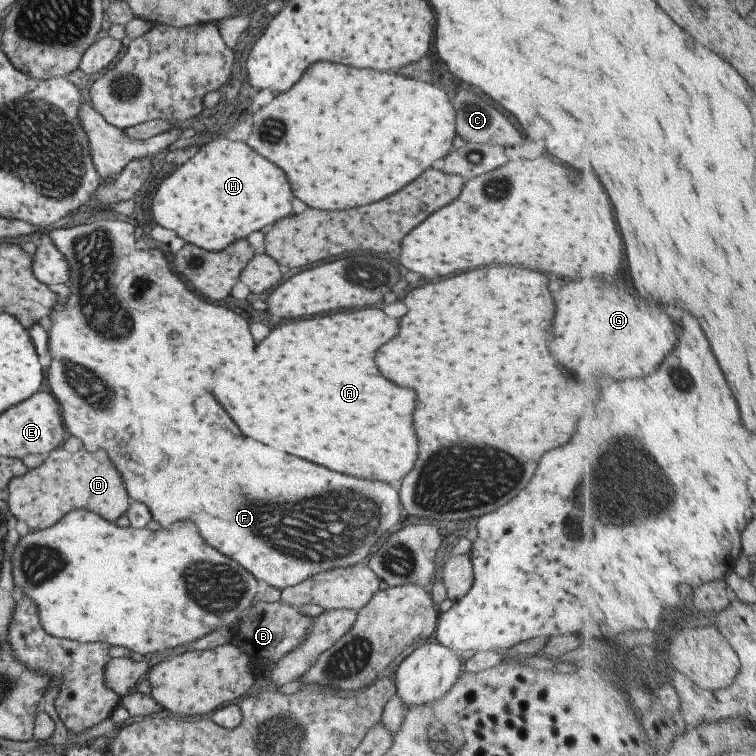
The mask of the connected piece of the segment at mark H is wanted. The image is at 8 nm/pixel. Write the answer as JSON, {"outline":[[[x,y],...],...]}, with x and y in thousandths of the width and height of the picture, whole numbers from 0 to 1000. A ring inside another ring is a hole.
{"outline":[[[290,180],[263,194],[261,202],[224,230],[200,265],[200,286],[205,296],[229,304],[245,321],[253,321],[272,332],[291,332],[316,316],[325,316],[337,304],[352,304],[364,292],[382,286],[385,251],[377,230],[357,212],[340,204],[327,189],[304,187]]]}

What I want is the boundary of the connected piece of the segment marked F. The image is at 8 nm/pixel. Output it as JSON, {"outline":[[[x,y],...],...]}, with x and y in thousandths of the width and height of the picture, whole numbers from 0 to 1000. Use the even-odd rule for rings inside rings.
{"outline":[[[131,287],[128,292],[119,296],[67,303],[54,311],[62,311],[69,317],[73,328],[78,331],[83,341],[87,341],[91,357],[94,357],[91,373],[89,373],[89,381],[91,381],[89,397],[78,410],[67,410],[67,414],[63,415],[65,443],[62,444],[61,464],[67,468],[69,476],[62,485],[62,511],[79,537],[81,556],[86,569],[94,577],[104,579],[115,598],[126,598],[131,593],[142,598],[144,608],[149,611],[149,616],[155,619],[155,624],[163,632],[163,643],[165,643],[171,659],[189,664],[200,677],[200,688],[205,688],[213,698],[221,698],[237,688],[253,688],[263,698],[269,714],[276,722],[287,725],[292,733],[311,741],[339,767],[348,767],[351,772],[369,780],[390,775],[405,765],[427,755],[478,745],[478,741],[485,735],[488,725],[499,717],[504,706],[512,704],[528,688],[530,667],[525,661],[525,651],[509,638],[496,638],[496,635],[491,638],[491,635],[478,635],[478,632],[464,632],[464,630],[456,630],[448,624],[438,624],[427,616],[411,614],[406,608],[398,608],[398,606],[377,601],[377,598],[366,598],[337,582],[324,579],[321,574],[316,574],[313,563],[303,556],[303,550],[292,542],[292,537],[276,521],[276,513],[274,513],[276,500],[242,500],[242,495],[247,492],[247,481],[258,484],[263,492],[269,492],[269,487],[279,487],[284,479],[282,471],[287,471],[284,460],[295,460],[292,458],[295,450],[332,450],[324,423],[319,418],[308,415],[303,407],[284,405],[284,402],[263,394],[261,389],[255,389],[245,378],[245,373],[238,366],[234,368],[235,362],[229,362],[213,329],[202,327],[197,331],[181,331],[176,302],[171,295],[153,291],[151,287]],[[139,354],[142,354],[142,376],[136,381],[136,357]]]}

